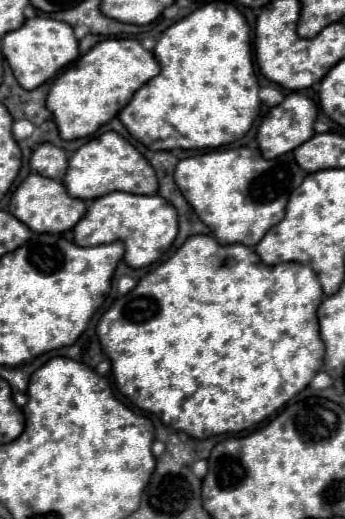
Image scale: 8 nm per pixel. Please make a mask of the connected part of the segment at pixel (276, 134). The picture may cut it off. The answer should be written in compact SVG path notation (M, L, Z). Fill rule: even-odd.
M289 93L283 101L283 105L273 107L267 117L261 121L257 129L257 143L263 157L281 157L289 151L293 151L297 145L305 143L309 137L313 137L313 121L317 117L315 103L301 95L301 93Z

